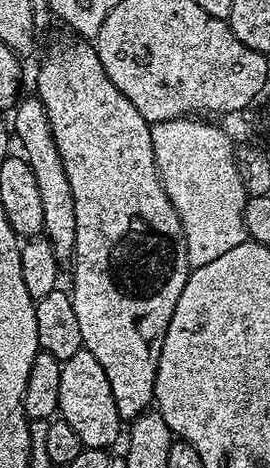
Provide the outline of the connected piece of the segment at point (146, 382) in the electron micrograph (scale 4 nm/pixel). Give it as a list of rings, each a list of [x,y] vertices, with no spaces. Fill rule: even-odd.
[[[71,39],[75,41],[63,41],[60,45],[55,45],[47,53],[47,58],[43,61],[43,66],[39,69],[39,74],[35,77],[35,89],[41,104],[45,107],[45,111],[49,115],[49,127],[53,131],[53,139],[57,143],[57,151],[61,151],[61,163],[65,163],[65,175],[69,175],[69,187],[73,187],[73,203],[77,207],[77,243],[75,244],[75,256],[73,264],[75,267],[71,271],[71,285],[69,284],[69,292],[71,302],[73,303],[73,312],[77,314],[77,323],[81,327],[81,339],[83,340],[83,348],[89,351],[89,355],[93,355],[93,359],[97,359],[97,363],[101,363],[102,369],[105,370],[105,376],[109,378],[109,388],[113,391],[113,403],[117,403],[117,411],[120,418],[124,422],[130,423],[135,418],[141,416],[142,413],[148,412],[152,408],[155,399],[155,380],[157,379],[157,367],[161,359],[161,347],[165,343],[165,331],[169,327],[169,319],[173,319],[173,311],[177,308],[177,299],[181,299],[181,291],[187,282],[187,274],[189,266],[187,262],[185,235],[181,227],[181,219],[177,215],[177,211],[173,207],[173,203],[169,199],[169,195],[165,191],[165,187],[159,178],[157,171],[157,163],[153,155],[153,139],[151,138],[151,125],[143,118],[141,111],[137,111],[137,107],[133,107],[133,103],[129,103],[129,99],[125,99],[125,95],[121,95],[121,91],[117,91],[117,87],[113,87],[113,79],[109,79],[109,75],[105,75],[105,67],[101,67],[101,59],[97,55],[94,44],[88,43],[83,39]]]

